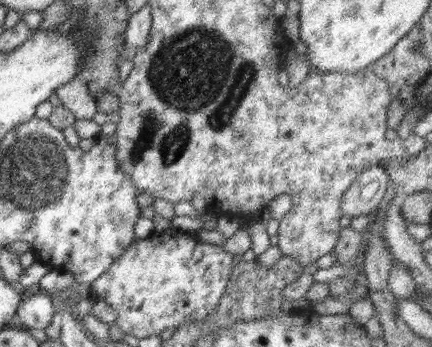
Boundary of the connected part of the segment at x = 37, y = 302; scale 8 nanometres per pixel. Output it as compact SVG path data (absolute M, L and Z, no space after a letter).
M25 293L17 309L18 319L26 328L45 329L56 321L58 306L48 294Z

